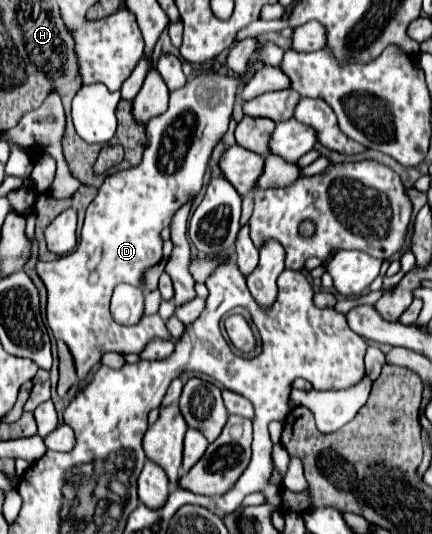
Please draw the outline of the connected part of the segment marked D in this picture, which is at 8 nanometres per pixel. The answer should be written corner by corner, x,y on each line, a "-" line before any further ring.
204,72
196,78
190,78
186,86
170,94
170,106
164,114
152,118
146,126
148,144
144,150
142,162
132,170
120,170
116,174
106,176
104,184
100,186
96,198
86,208
84,226
80,234
80,242
74,252
62,256
54,262
38,262
36,270
48,288
48,324
54,332
54,338
64,340
74,356
78,380
84,380
94,364
100,364
100,354
104,352
124,352
124,348
136,348
136,354
152,340
162,338
170,340
165,321
156,313
145,316
134,326
116,324
110,316
110,296
116,284
132,284
140,288
140,276
146,268
154,266
162,258
162,238
160,232
170,226
172,214
188,202
188,198
196,196
202,188
202,178
206,172
206,164
214,146
222,140
224,132
228,130
232,106
240,88
240,78
222,76
218,72

